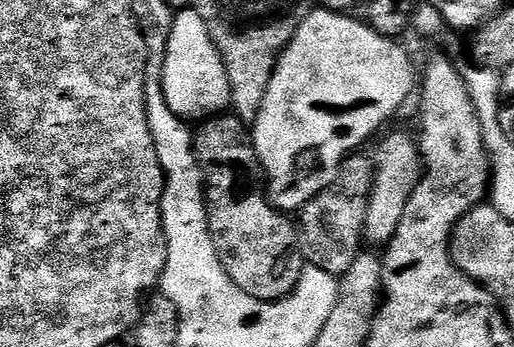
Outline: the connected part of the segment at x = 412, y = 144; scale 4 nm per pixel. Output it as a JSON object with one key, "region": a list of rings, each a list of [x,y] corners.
{"region":[[[394,131],[391,135],[383,134],[377,140],[378,148],[372,154],[374,164],[374,189],[368,207],[365,242],[385,245],[393,239],[400,225],[400,217],[404,217],[404,209],[408,209],[408,201],[412,193],[416,193],[418,184],[424,174],[420,143],[406,131]]]}

